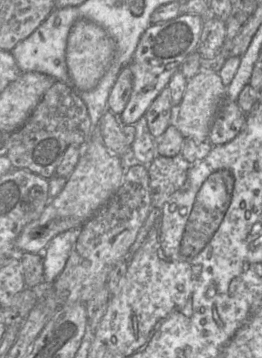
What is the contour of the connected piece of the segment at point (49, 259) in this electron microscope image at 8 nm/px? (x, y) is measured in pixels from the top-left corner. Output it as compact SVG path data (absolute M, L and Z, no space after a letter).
M71 229L58 234L41 252L46 284L52 285L64 270L70 252L80 235L80 230Z

